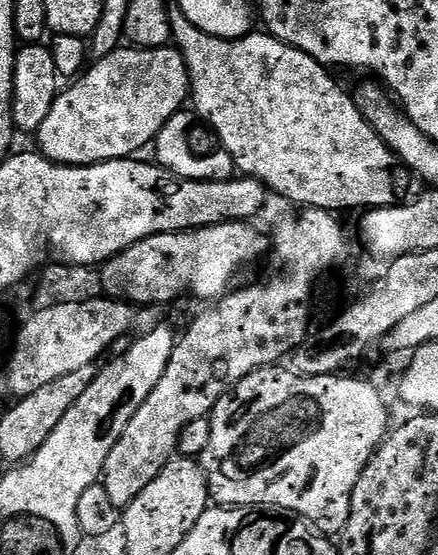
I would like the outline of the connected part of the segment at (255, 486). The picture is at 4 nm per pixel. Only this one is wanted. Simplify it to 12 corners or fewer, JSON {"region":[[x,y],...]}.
{"region":[[264,366],[213,408],[213,503],[325,536],[389,433],[381,387]]}

